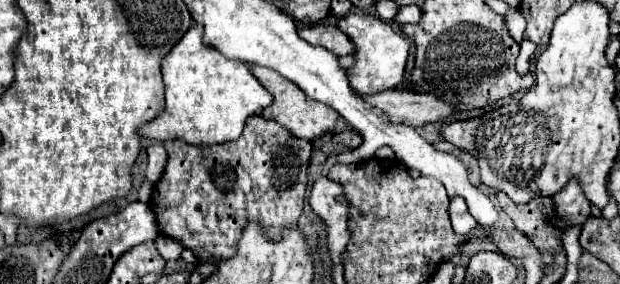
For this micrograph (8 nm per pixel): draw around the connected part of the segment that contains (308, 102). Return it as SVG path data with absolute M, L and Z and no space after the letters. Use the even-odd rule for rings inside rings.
M252 67L252 73L256 75L256 79L272 93L274 101L270 107L266 107L262 111L262 115L266 119L272 119L280 125L284 125L286 129L292 129L292 133L300 139L308 139L308 141L314 141L326 133L334 133L336 131L336 125L340 123L340 115L326 107L324 103L320 101L312 101L302 89L298 89L298 85L292 85L292 81L288 81L286 77L280 77L280 73L274 73L272 69L264 69L264 67Z

